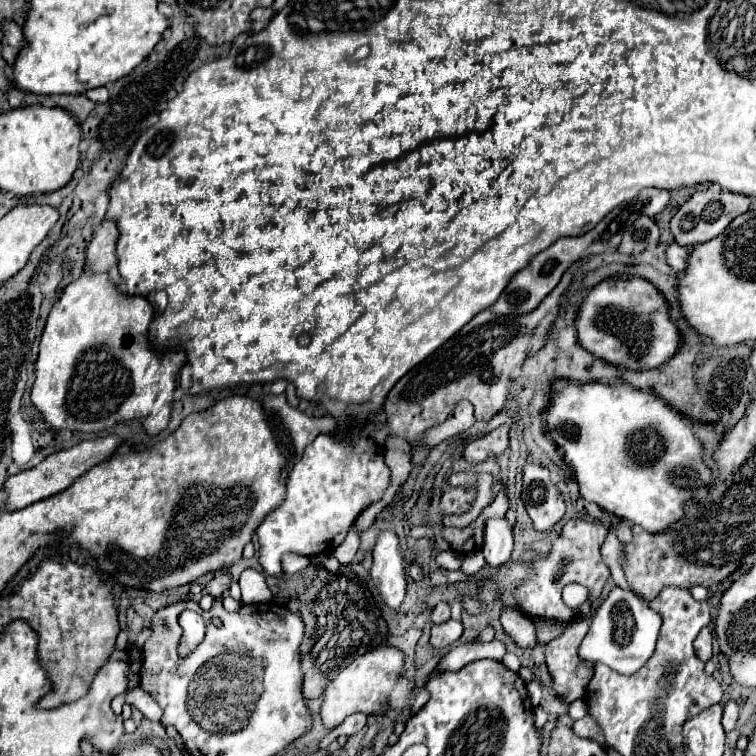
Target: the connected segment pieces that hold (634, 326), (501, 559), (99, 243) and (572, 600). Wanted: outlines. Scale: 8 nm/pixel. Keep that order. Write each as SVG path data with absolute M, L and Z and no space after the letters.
M639 276L609 278L597 284L581 304L575 320L579 344L593 356L625 370L651 370L665 364L681 346L681 334L669 318L665 296Z
M489 518L485 524L483 556L489 566L503 566L513 550L513 526L503 518Z
M103 218L95 228L93 240L87 246L87 266L93 272L107 272L109 278L119 286L121 276L117 270L117 252L115 252L117 238L119 238L117 222Z
M572 583L565 586L562 590L563 602L573 610L577 612L577 608L589 600L589 590L585 586Z

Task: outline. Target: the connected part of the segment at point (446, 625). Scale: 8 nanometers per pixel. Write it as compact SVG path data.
M443 622L443 624L435 624L435 626L431 628L429 644L431 644L433 648L443 650L443 648L451 646L451 644L461 636L461 632L463 632L461 622Z

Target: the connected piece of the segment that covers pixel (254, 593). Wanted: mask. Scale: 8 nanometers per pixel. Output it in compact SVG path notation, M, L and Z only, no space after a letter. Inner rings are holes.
M245 570L239 578L239 586L243 604L259 604L271 600L271 590L267 588L263 574L257 570Z

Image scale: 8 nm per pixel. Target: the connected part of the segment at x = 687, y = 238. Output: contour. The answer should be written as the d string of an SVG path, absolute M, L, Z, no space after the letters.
M697 190L673 216L671 234L679 246L693 248L697 244L703 244L703 242L719 236L737 216L741 216L749 210L749 204L751 204L749 196L743 196L743 194L733 194L733 192L711 194L709 190Z

